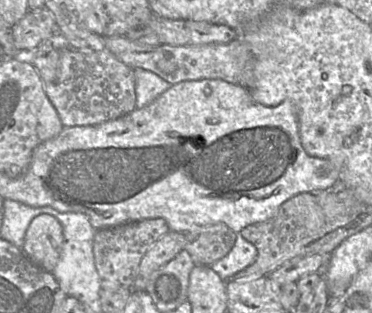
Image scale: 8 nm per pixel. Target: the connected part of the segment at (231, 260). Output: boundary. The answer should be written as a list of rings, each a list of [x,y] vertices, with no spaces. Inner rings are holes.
[[[237,234],[230,252],[210,267],[225,281],[248,267],[256,258],[257,249],[250,242]]]

